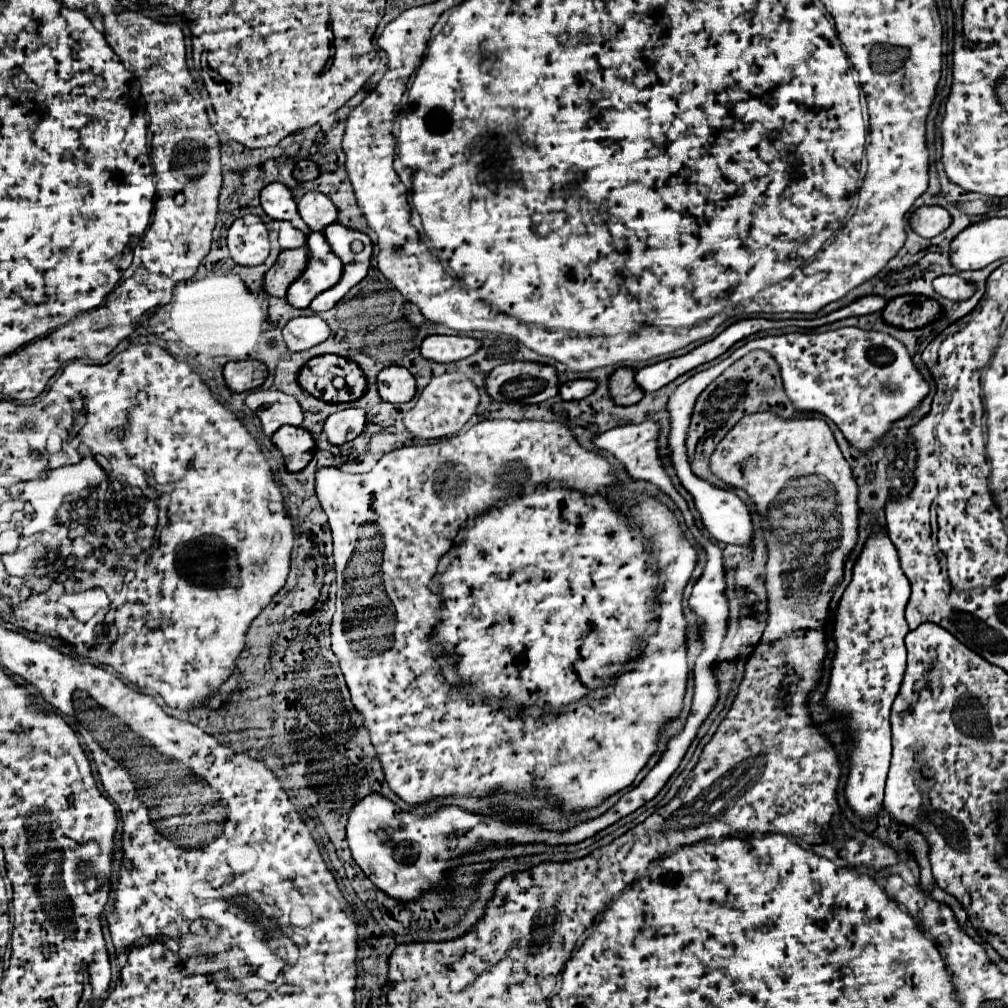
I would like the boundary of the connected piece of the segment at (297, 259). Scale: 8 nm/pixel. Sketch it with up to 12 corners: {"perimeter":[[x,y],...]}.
{"perimeter":[[307,248],[281,250],[263,290],[283,298],[305,270]]}

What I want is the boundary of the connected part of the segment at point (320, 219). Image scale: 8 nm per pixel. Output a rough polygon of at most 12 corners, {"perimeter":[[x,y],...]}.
{"perimeter":[[319,190],[297,206],[303,222],[321,232],[337,220],[335,204]]}

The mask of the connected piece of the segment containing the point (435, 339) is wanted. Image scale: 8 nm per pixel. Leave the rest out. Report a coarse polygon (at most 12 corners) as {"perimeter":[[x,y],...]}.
{"perimeter":[[427,336],[419,352],[447,364],[471,356],[481,342],[469,336]]}

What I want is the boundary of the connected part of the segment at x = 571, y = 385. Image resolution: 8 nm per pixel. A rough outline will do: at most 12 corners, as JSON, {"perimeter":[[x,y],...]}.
{"perimeter":[[573,380],[559,386],[563,400],[581,400],[595,390],[593,380]]}

